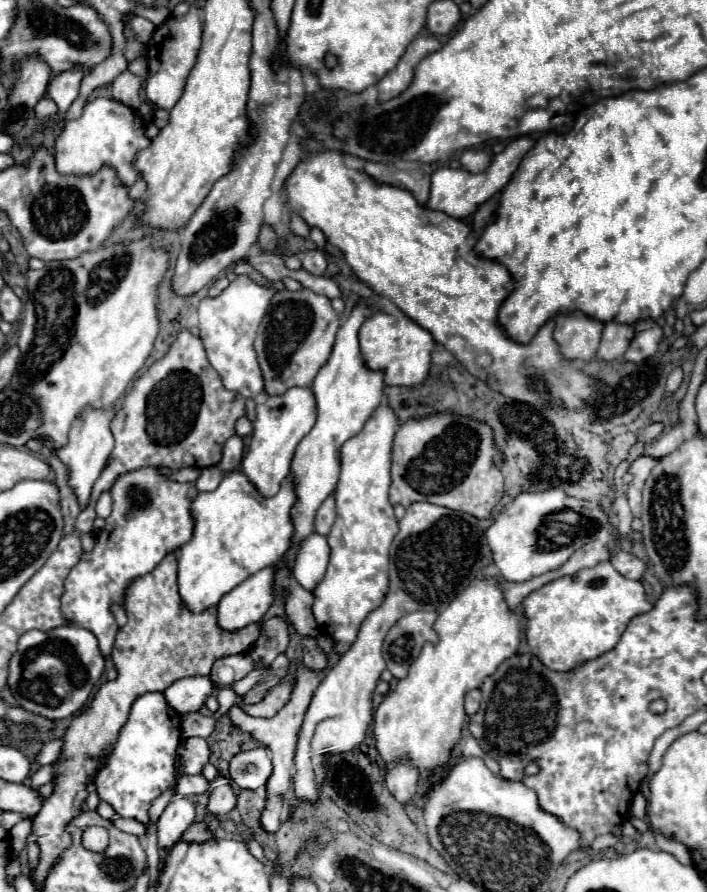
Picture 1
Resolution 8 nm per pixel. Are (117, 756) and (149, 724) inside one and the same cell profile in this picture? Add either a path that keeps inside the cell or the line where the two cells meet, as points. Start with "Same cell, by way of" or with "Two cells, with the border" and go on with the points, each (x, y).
Same cell, by way of (129, 755), (156, 730)

